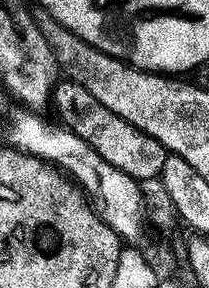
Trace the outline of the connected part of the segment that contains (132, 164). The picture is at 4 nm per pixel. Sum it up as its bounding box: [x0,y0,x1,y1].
[54,81,167,183]

